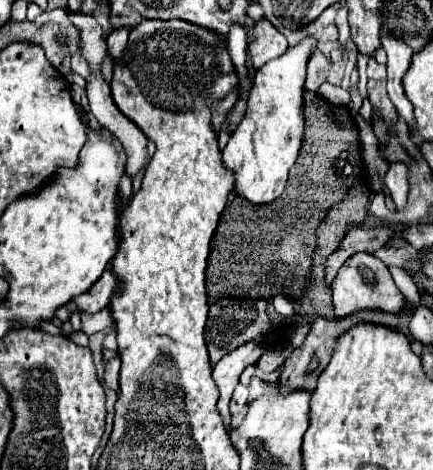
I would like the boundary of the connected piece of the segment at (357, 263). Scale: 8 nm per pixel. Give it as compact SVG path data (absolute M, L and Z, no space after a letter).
M357 252L353 254L337 272L333 284L333 308L335 316L349 316L355 310L385 310L385 312L399 312L403 308L405 296L401 290L395 286L389 268L379 260L377 256L369 252Z

